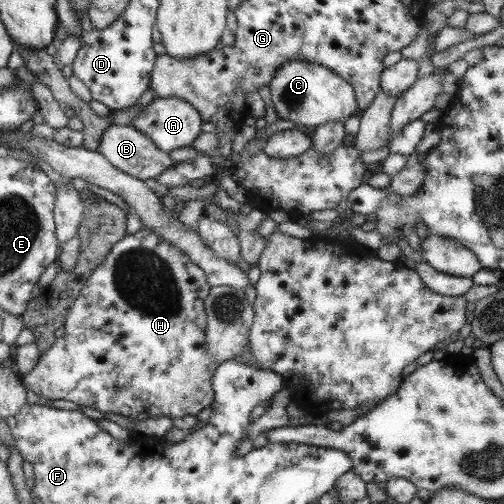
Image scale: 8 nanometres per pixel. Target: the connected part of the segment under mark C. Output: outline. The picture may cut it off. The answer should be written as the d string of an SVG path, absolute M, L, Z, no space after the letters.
M303 61L285 63L268 85L271 102L277 118L288 120L295 128L313 130L324 122L345 122L349 116L357 112L353 88L323 66L313 65Z

